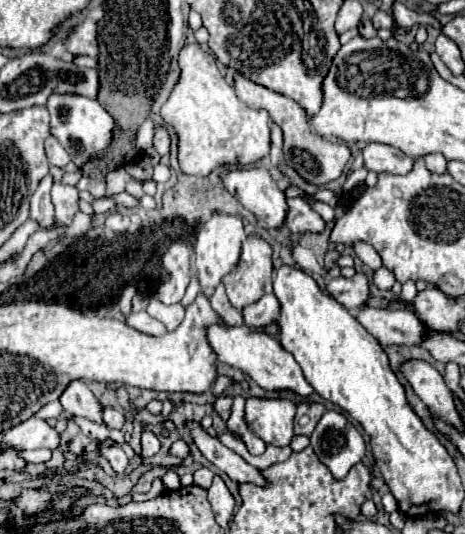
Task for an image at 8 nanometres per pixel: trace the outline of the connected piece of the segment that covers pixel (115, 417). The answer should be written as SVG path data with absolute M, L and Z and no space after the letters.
M110 408L104 410L104 424L106 424L108 428L122 428L124 422L126 422L126 418L124 418L122 412L110 410Z

